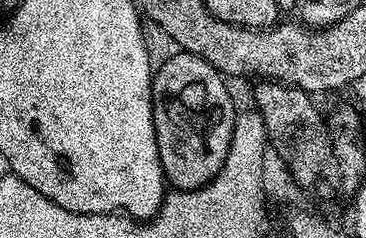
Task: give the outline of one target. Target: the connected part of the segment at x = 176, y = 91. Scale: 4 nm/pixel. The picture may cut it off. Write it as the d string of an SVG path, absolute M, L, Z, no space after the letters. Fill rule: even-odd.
M175 52L168 62L158 63L151 80L151 107L157 136L157 152L161 156L166 181L177 190L200 190L218 174L225 164L235 127L237 106L231 103L224 75L196 54Z

